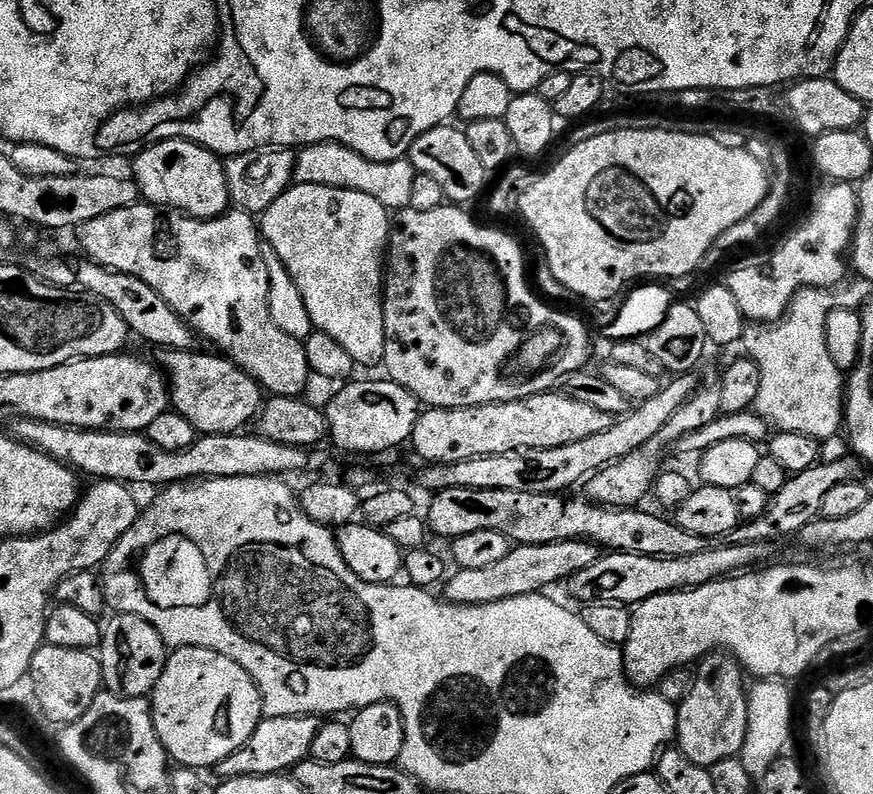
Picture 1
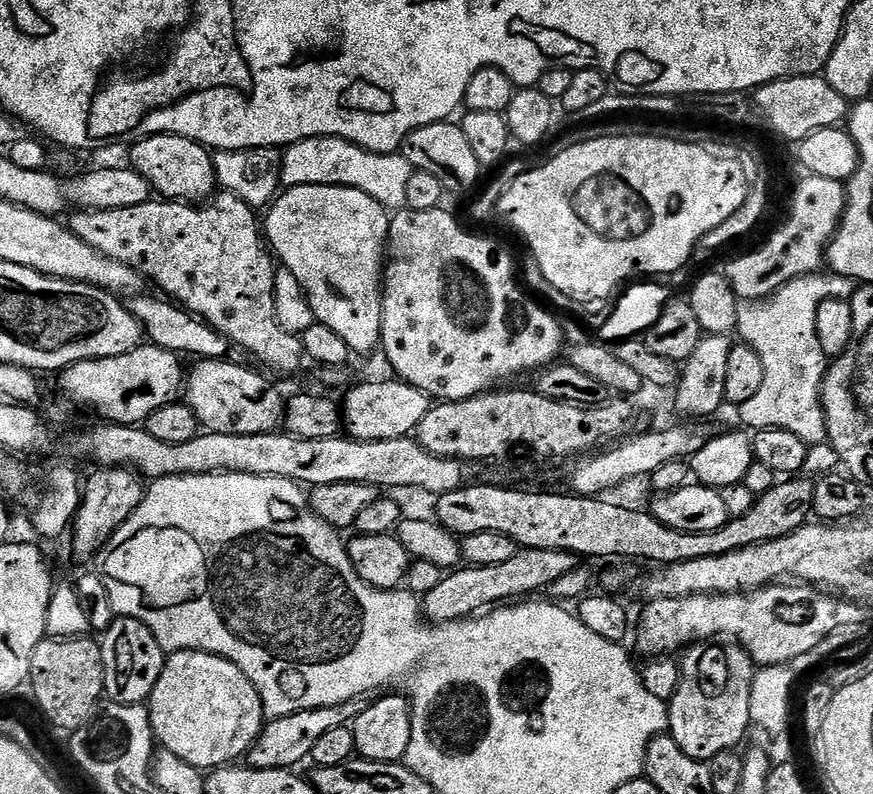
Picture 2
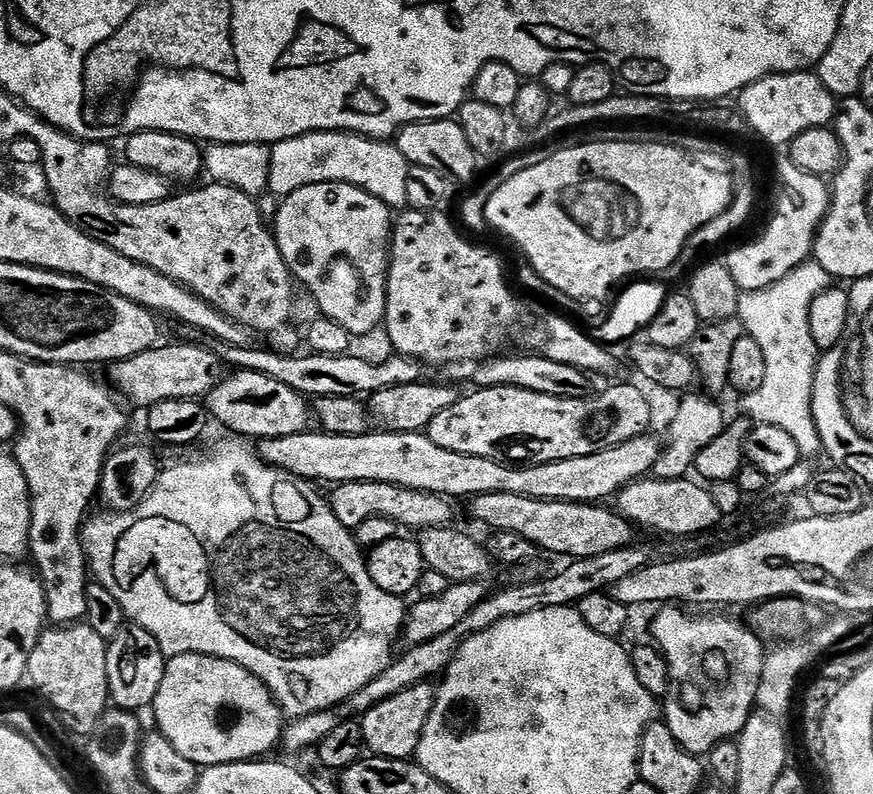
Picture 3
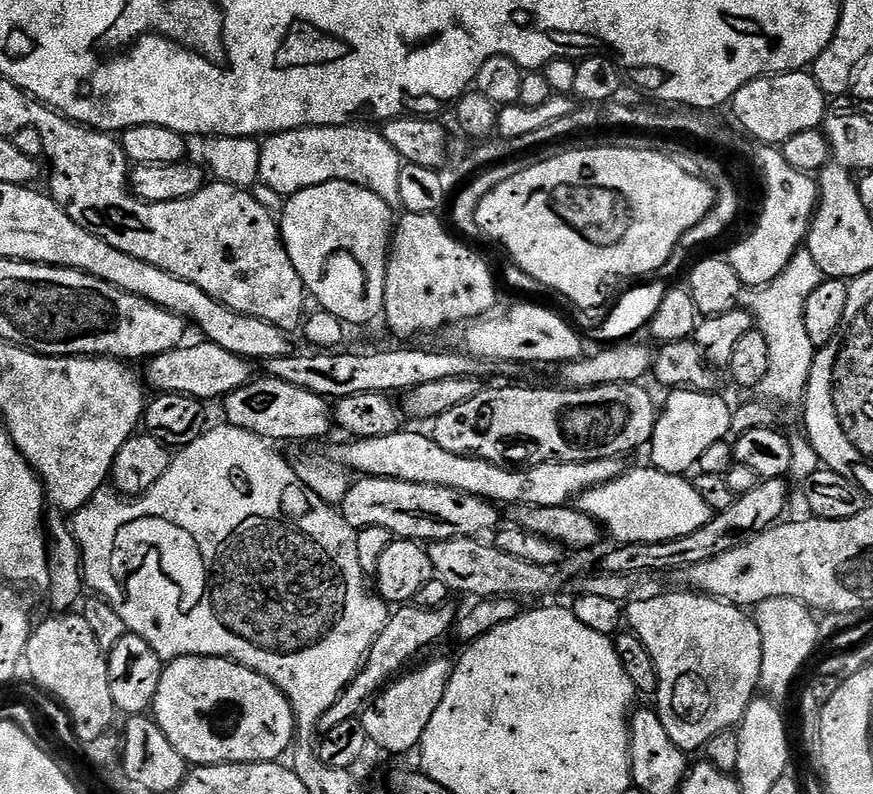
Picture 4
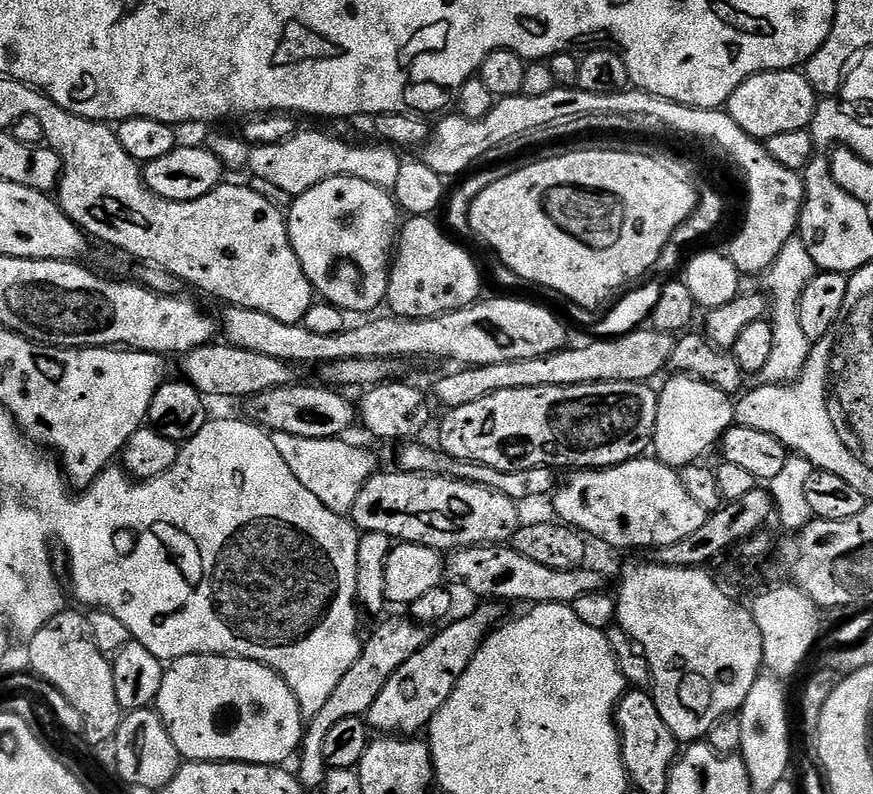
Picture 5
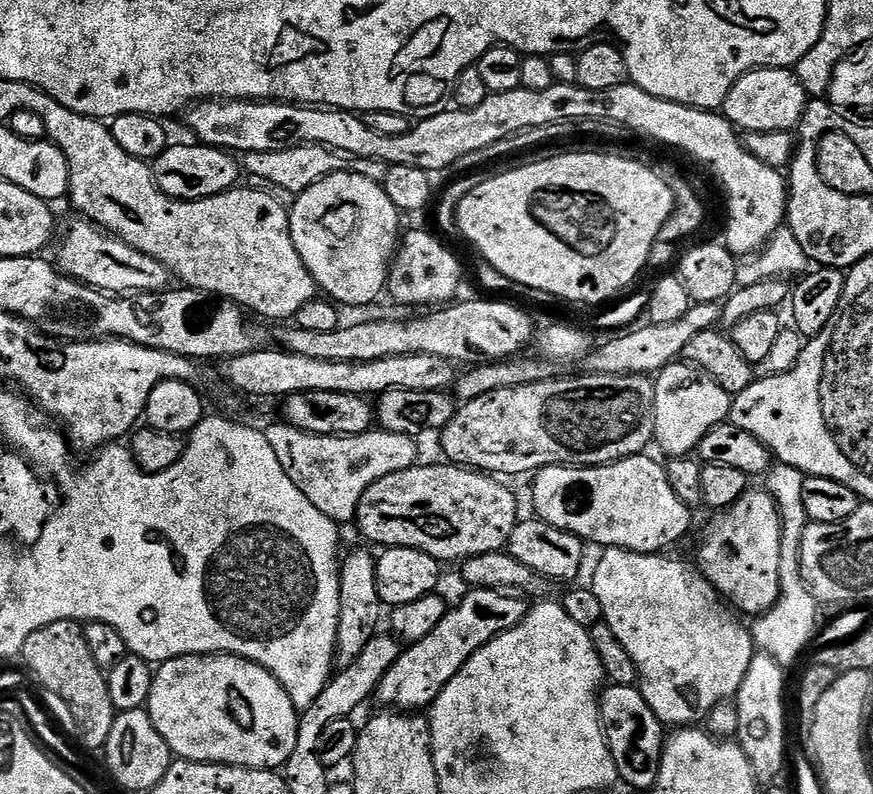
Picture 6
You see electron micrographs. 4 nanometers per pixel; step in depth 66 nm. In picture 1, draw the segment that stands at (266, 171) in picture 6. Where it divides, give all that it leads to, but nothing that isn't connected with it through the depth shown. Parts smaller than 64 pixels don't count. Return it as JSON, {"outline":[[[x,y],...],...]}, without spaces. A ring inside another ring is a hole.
{"outline":[[[310,144],[299,149],[294,180],[306,186],[358,190],[362,194],[370,194],[370,198],[378,198],[384,208],[399,210],[408,207],[416,175],[417,170],[408,158],[374,162],[341,144]]]}

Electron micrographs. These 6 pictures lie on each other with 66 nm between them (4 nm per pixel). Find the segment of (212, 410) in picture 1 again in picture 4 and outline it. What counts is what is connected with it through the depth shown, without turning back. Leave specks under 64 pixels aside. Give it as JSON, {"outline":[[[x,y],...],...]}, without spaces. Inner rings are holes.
{"outline":[[[273,378],[257,379],[223,397],[224,416],[229,425],[250,430],[269,442],[276,440],[320,440],[334,428],[334,408],[327,399],[301,386]]]}

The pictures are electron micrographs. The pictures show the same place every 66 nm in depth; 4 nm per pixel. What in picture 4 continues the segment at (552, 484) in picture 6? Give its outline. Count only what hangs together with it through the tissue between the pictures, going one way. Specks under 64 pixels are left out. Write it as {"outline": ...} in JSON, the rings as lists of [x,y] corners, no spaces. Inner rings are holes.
{"outline":[[[645,466],[625,471],[617,480],[591,488],[578,497],[578,507],[600,523],[601,529],[616,539],[617,545],[634,542],[670,542],[674,538],[686,538],[694,530],[702,530],[713,518],[713,511],[706,506],[695,483],[684,476],[659,472]]]}

